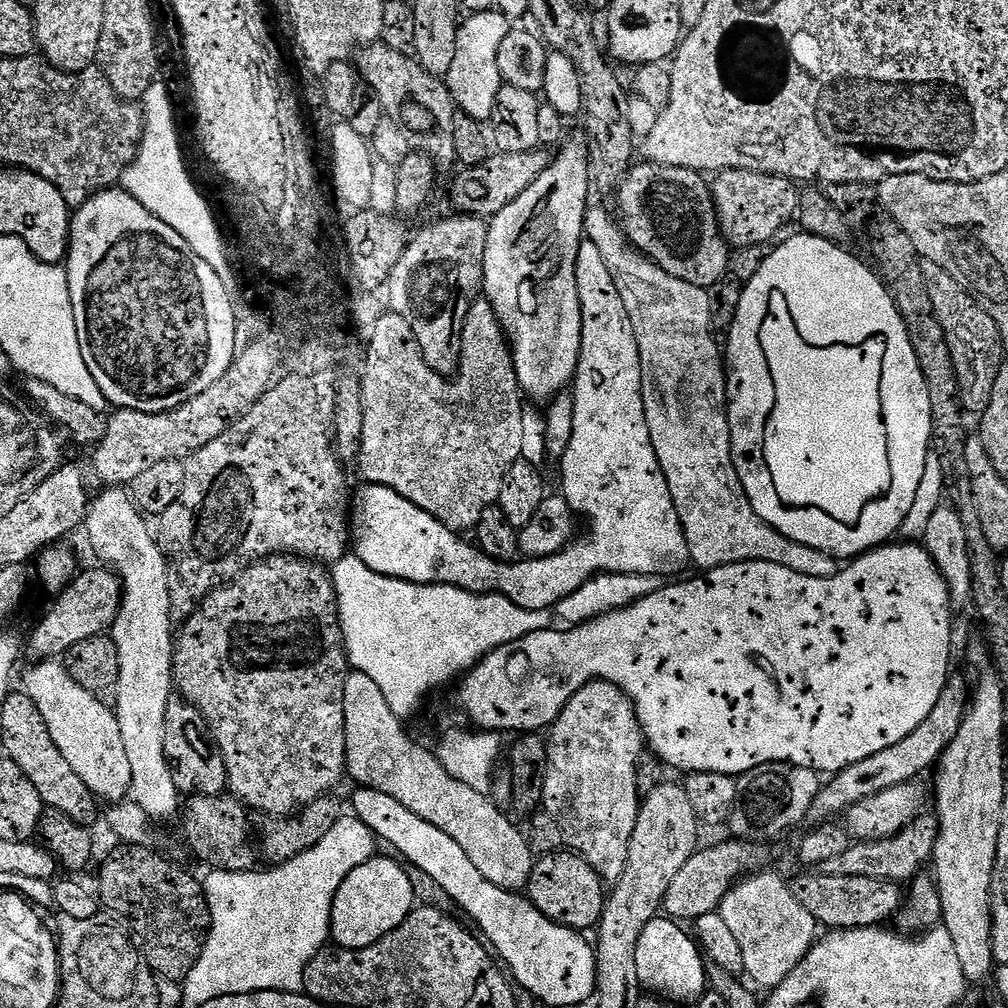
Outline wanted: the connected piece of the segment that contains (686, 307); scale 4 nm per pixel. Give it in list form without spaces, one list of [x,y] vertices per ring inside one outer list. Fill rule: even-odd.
[[[589,207],[584,215],[584,234],[587,240],[594,242],[598,246],[602,259],[606,262],[606,270],[610,270],[610,278],[614,278],[614,286],[618,286],[618,294],[622,302],[626,302],[626,314],[630,314],[630,322],[634,326],[634,334],[638,342],[638,354],[640,355],[640,365],[642,366],[642,406],[646,410],[646,426],[650,426],[650,442],[654,442],[654,454],[658,454],[658,462],[662,466],[662,474],[666,474],[666,482],[670,486],[670,498],[674,498],[674,506],[678,510],[678,518],[682,522],[682,530],[686,534],[686,546],[688,547],[688,558],[693,565],[697,564],[697,569],[707,570],[717,568],[723,564],[733,564],[734,562],[774,562],[774,566],[786,566],[786,570],[794,570],[794,574],[806,574],[806,578],[830,578],[838,574],[842,567],[841,561],[835,556],[826,554],[822,550],[814,550],[814,546],[802,546],[802,542],[794,542],[786,538],[774,526],[770,526],[750,506],[750,498],[746,498],[746,490],[738,478],[738,470],[732,461],[732,443],[730,442],[730,422],[728,421],[728,378],[726,375],[726,360],[722,355],[721,345],[712,337],[710,332],[710,298],[707,288],[690,286],[690,282],[682,282],[666,270],[662,270],[658,265],[652,263],[643,252],[637,252],[628,243],[621,225],[617,223],[604,208]]]

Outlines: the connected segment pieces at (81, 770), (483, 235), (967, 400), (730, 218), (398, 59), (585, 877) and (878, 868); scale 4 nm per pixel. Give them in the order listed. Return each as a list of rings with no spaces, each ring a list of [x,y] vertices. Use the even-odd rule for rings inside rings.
[[[44,658],[24,676],[22,691],[38,706],[38,714],[46,721],[46,730],[50,730],[50,738],[54,738],[54,746],[62,750],[62,758],[70,762],[74,774],[86,782],[88,789],[101,801],[120,802],[132,791],[130,778],[130,762],[126,759],[126,746],[122,742],[122,730],[118,730],[118,718],[109,705],[98,702],[90,690],[82,690],[74,678],[70,678],[67,668],[56,658]]]
[[[451,214],[445,220],[436,220],[428,224],[420,233],[413,235],[408,248],[398,258],[398,266],[390,274],[386,285],[388,305],[410,326],[426,362],[441,376],[451,377],[460,367],[460,349],[458,333],[463,329],[464,318],[476,303],[482,292],[484,282],[484,251],[488,237],[488,224],[479,216]]]
[[[921,259],[922,278],[926,280],[926,290],[930,294],[930,303],[934,305],[934,314],[942,322],[942,334],[950,346],[954,370],[958,374],[958,390],[965,413],[982,414],[990,406],[990,393],[994,390],[994,378],[1005,364],[1006,345],[1002,342],[998,326],[986,310],[975,300],[942,266]]]
[[[733,168],[715,173],[710,191],[716,216],[720,220],[720,233],[733,249],[758,248],[767,245],[767,240],[775,241],[775,236],[791,220],[793,223],[797,219],[802,199],[799,190],[801,191],[785,176],[767,176],[761,172]]]
[[[377,42],[359,49],[354,64],[359,79],[363,83],[365,80],[370,91],[382,102],[387,119],[409,130],[420,128],[423,124],[442,130],[450,128],[454,103],[445,81],[431,76],[409,53],[390,50],[390,46]]]
[[[571,850],[552,852],[533,863],[532,876],[526,885],[526,895],[539,912],[556,924],[577,930],[595,929],[602,918],[606,899],[606,884],[590,865]]]
[[[921,814],[890,838],[849,843],[846,854],[838,854],[838,858],[830,858],[819,865],[819,875],[911,882],[929,867],[939,833],[940,823],[935,815]]]

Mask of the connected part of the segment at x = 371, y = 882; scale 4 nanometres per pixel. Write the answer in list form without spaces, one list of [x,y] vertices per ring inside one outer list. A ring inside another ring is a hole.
[[[383,854],[367,860],[362,866],[350,870],[346,882],[338,886],[338,894],[332,899],[332,931],[330,940],[337,948],[365,948],[378,938],[386,938],[390,930],[402,926],[402,922],[417,903],[408,868],[399,859],[387,860]]]

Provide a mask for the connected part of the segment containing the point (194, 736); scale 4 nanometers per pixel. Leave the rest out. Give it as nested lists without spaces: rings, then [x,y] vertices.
[[[173,698],[166,706],[164,749],[180,793],[188,796],[219,796],[227,789],[226,766],[208,731],[208,724],[202,713],[183,698]]]

